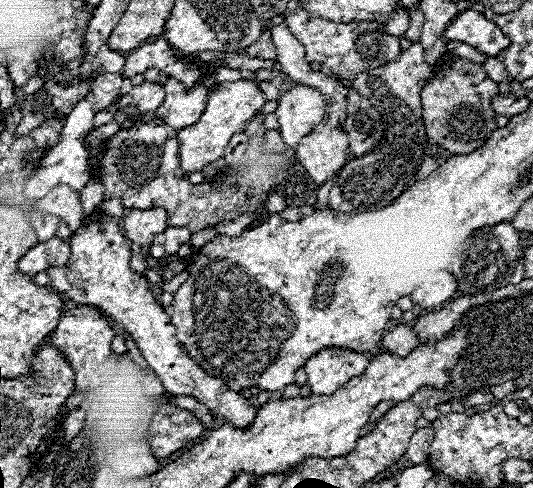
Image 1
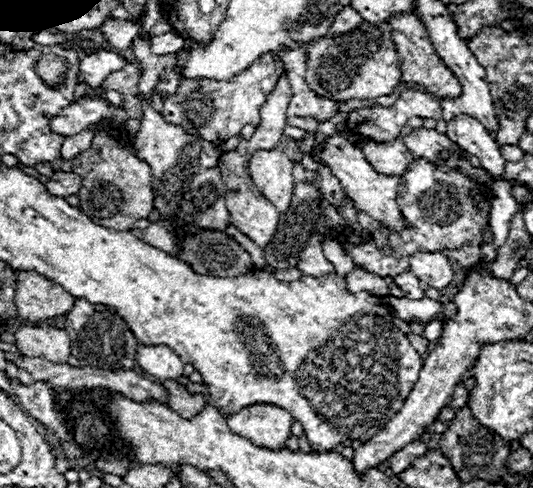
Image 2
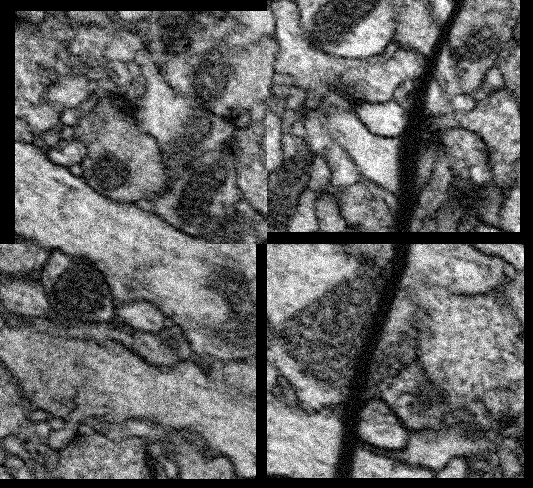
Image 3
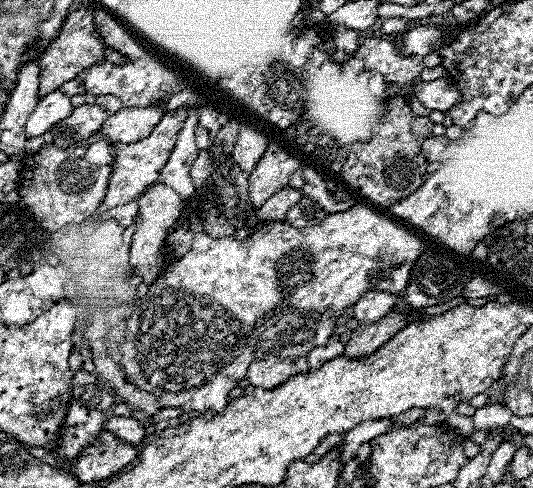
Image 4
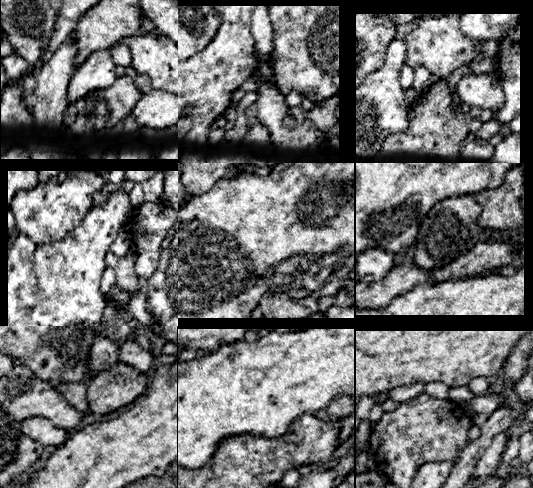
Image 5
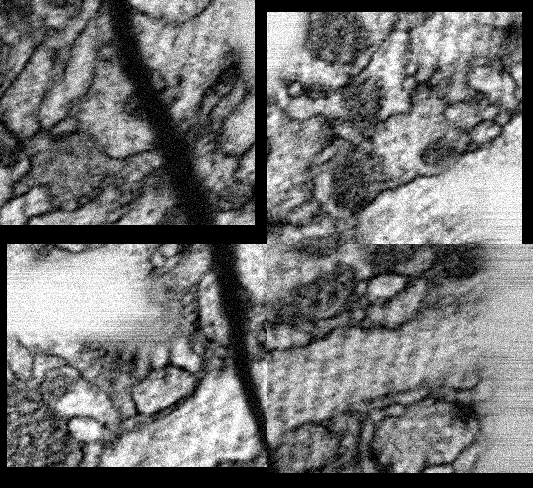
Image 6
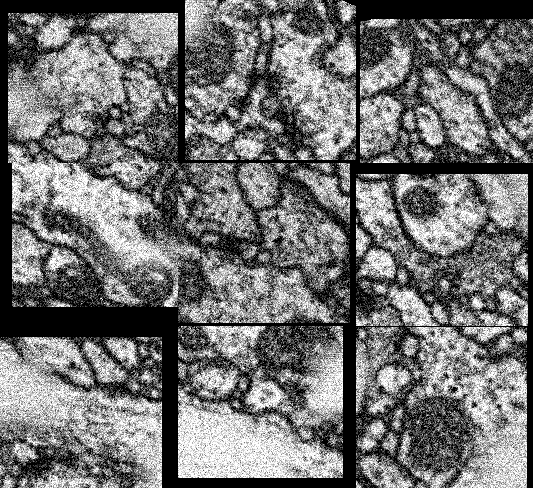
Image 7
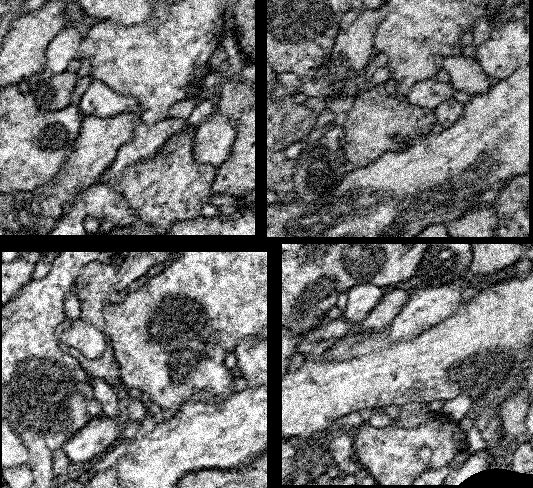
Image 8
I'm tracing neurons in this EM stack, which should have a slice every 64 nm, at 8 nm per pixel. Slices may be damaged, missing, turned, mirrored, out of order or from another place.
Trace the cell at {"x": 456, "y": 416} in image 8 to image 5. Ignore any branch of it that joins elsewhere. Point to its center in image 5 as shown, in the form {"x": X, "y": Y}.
{"x": 479, "y": 386}

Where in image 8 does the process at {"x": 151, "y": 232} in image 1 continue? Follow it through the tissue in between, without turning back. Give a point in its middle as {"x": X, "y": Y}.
{"x": 102, "y": 204}

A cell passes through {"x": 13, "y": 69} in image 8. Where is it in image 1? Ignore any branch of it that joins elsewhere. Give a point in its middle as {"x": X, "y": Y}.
{"x": 144, "y": 17}

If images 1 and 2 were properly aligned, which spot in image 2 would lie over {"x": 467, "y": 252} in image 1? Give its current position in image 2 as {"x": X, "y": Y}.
{"x": 119, "y": 327}

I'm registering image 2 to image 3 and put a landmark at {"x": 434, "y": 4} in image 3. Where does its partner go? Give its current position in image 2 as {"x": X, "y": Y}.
{"x": 445, "y": 45}

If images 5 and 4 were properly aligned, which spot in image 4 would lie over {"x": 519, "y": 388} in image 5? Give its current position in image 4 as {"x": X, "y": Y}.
{"x": 516, "y": 401}

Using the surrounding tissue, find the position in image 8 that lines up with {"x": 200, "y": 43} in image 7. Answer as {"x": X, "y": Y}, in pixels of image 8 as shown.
{"x": 298, "y": 2}

